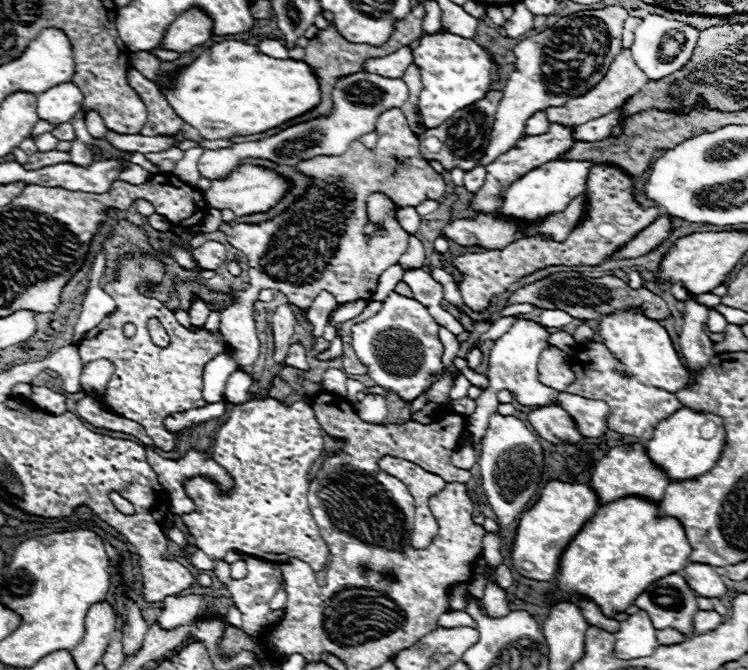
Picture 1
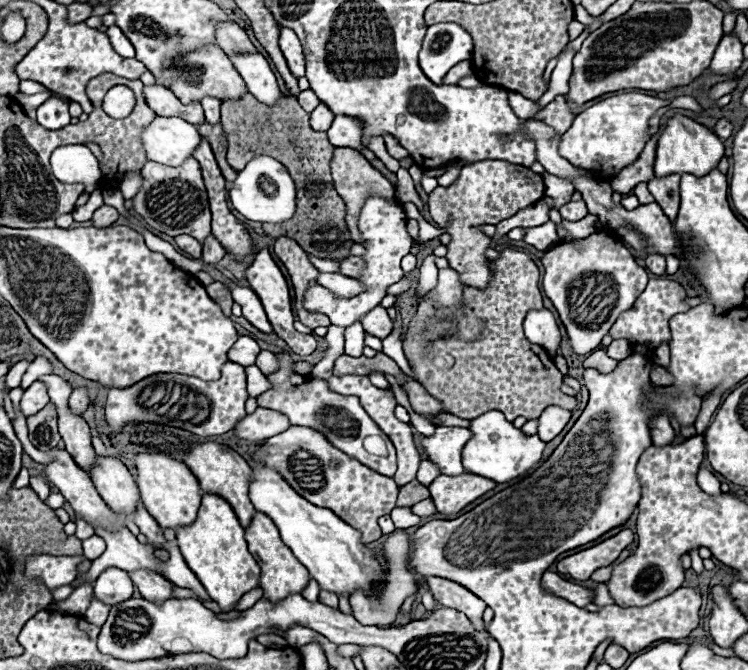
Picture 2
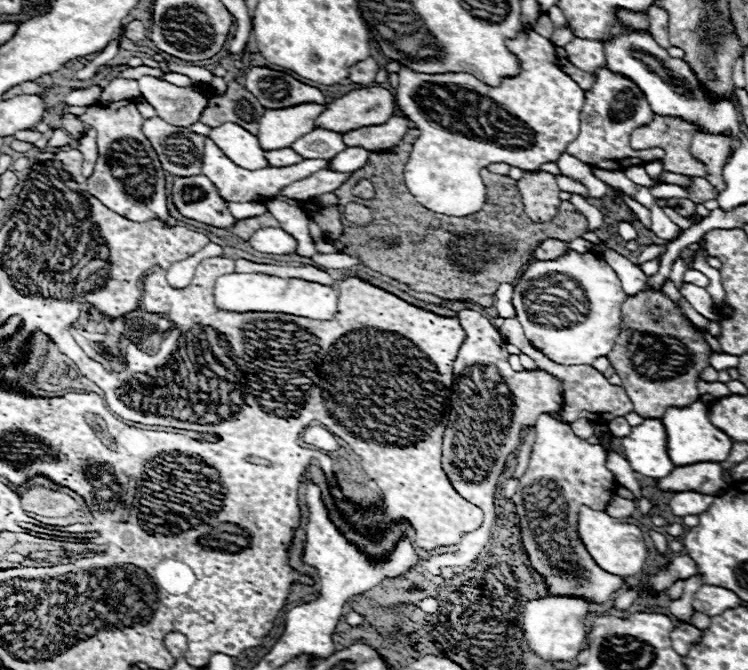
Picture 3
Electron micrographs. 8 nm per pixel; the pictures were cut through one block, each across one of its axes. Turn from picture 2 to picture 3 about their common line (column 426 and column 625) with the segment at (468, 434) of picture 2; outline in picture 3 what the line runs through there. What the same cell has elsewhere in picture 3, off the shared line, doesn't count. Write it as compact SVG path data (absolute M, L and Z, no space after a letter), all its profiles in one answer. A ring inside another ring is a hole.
M646 418L640 426L634 426L628 438L624 438L622 442L622 454L626 456L634 472L640 472L642 476L648 478L664 478L674 470L666 452L666 430L658 418Z

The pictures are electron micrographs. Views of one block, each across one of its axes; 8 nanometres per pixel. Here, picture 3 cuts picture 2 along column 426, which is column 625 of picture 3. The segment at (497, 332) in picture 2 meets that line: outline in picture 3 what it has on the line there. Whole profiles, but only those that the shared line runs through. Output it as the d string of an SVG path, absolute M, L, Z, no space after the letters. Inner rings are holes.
M644 288L622 304L620 336L608 360L622 378L622 388L634 404L634 412L642 418L662 418L668 406L682 408L700 398L696 382L708 366L710 354L704 334L694 330L680 308L664 292Z

